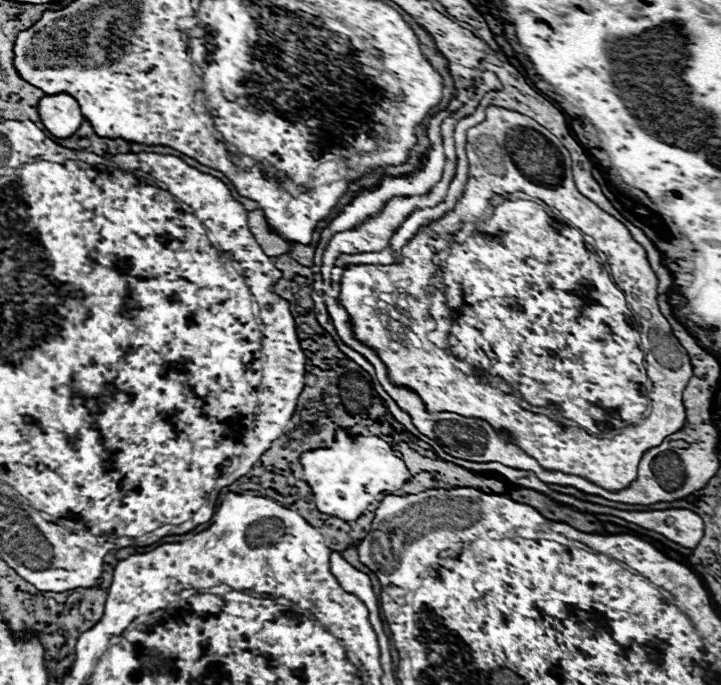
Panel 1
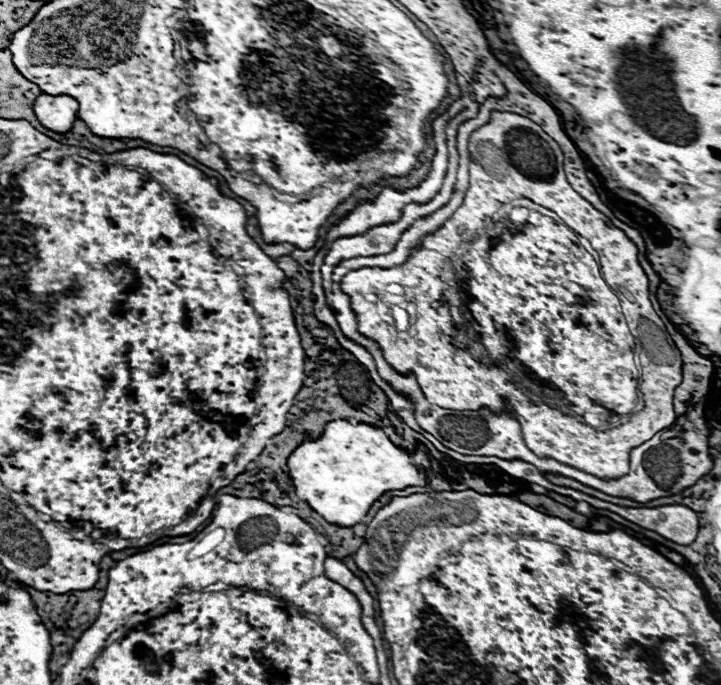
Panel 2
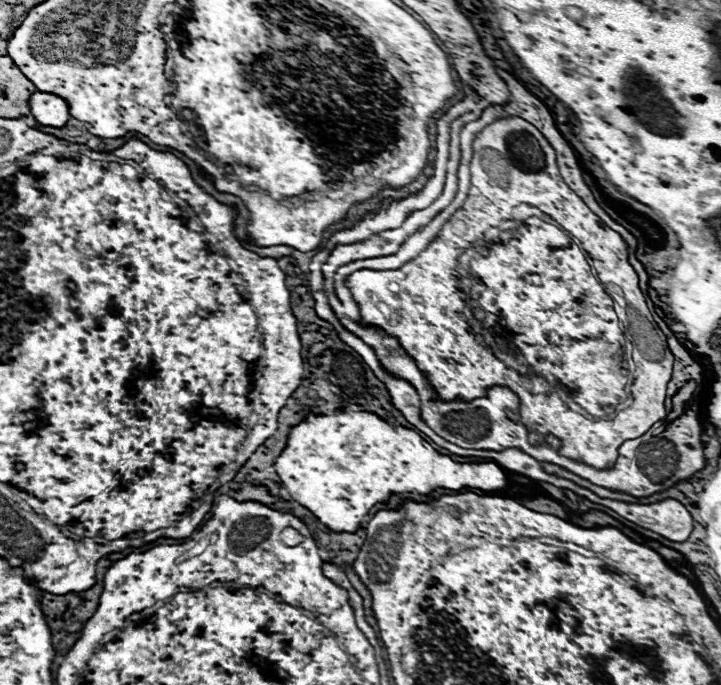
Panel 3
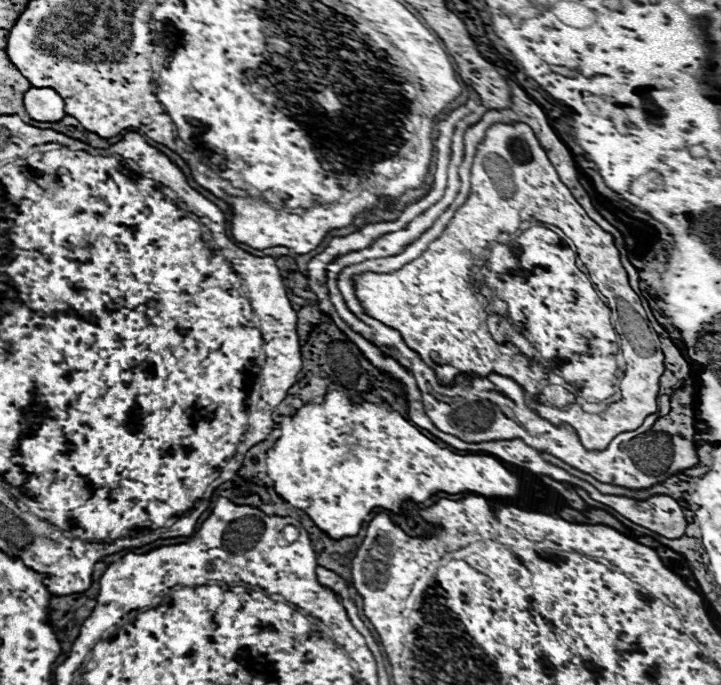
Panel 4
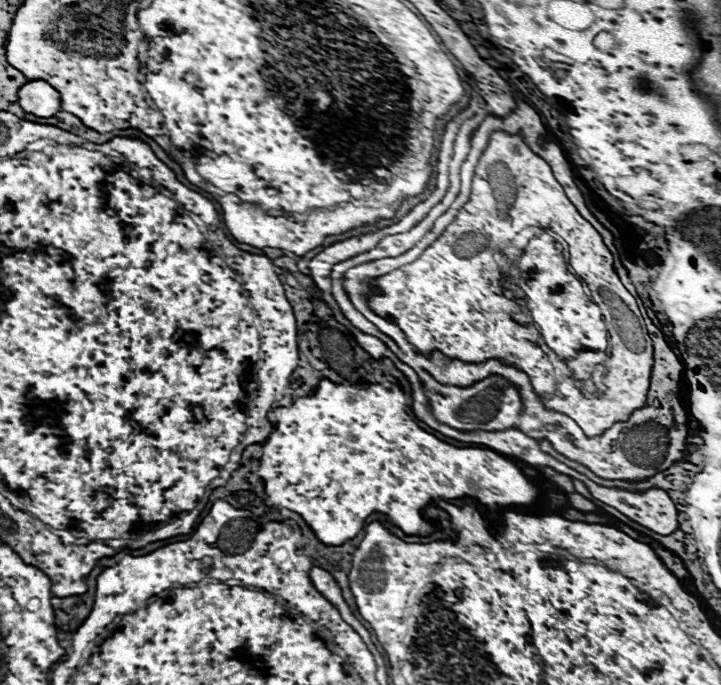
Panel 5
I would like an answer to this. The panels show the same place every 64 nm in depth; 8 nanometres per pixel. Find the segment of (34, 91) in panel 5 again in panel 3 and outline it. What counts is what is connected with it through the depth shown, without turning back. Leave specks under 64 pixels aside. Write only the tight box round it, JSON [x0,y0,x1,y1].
[30,92,70,126]

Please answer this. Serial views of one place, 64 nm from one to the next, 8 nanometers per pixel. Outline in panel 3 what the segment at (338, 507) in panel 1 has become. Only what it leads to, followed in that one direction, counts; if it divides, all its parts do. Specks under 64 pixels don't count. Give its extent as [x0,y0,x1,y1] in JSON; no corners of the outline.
[274,406,509,532]

